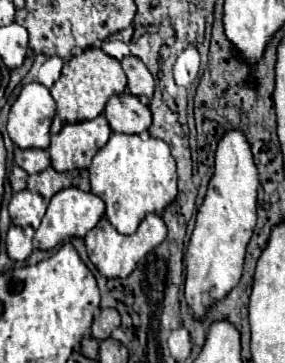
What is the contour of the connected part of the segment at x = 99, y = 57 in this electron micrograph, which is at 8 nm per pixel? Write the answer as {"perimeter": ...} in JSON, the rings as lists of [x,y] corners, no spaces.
{"perimeter":[[[86,49],[80,55],[70,57],[64,67],[60,79],[52,85],[50,93],[56,101],[56,117],[52,121],[50,133],[58,133],[68,123],[80,123],[96,119],[104,113],[104,107],[110,97],[122,95],[126,89],[126,77],[120,67],[120,61],[106,55],[102,49]]]}

